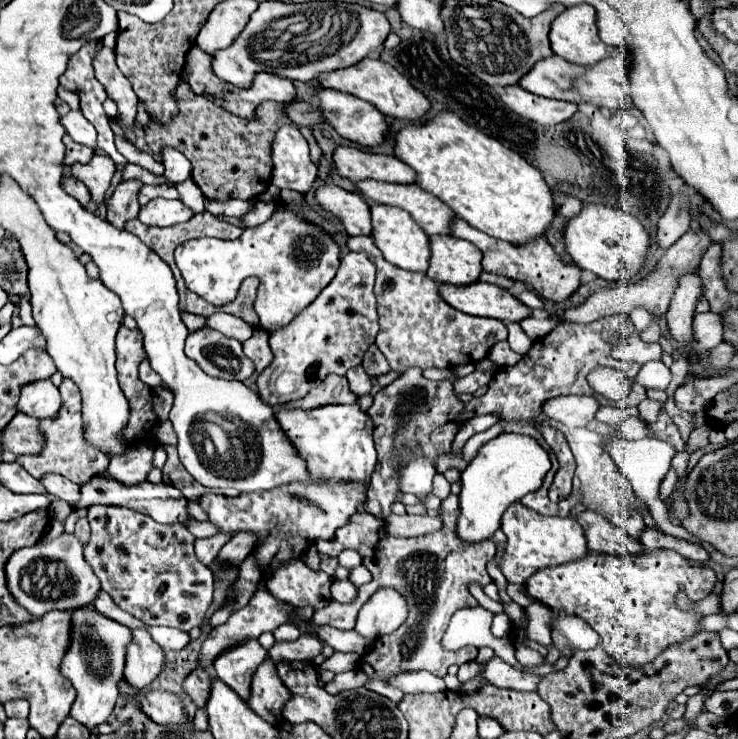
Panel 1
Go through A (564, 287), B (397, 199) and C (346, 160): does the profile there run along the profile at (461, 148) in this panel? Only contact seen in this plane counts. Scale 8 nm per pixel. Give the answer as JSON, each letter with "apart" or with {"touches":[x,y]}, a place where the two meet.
{"A":{"touches":[497,237]},"B":{"touches":[438,198]},"C":{"touches":[408,165]}}

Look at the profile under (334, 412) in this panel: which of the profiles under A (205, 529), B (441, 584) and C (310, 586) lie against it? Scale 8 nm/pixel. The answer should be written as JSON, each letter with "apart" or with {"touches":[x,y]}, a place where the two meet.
{"A":{"touches":[214,525]},"B":{"touches":[338,527]},"C":{"touches":[285,564]}}

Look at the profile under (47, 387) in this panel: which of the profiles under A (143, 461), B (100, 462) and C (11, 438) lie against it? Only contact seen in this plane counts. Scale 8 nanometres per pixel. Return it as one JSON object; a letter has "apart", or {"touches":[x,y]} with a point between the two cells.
{"A":"apart","B":{"touches":[60,406]},"C":{"touches":[30,415]}}

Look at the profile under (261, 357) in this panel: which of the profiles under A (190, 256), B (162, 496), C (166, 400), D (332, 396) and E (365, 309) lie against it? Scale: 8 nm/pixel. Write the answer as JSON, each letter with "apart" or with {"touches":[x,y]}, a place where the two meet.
{"A":{"touches":[264,330]},"B":"apart","C":"apart","D":"apart","E":{"touches":[272,353]}}

